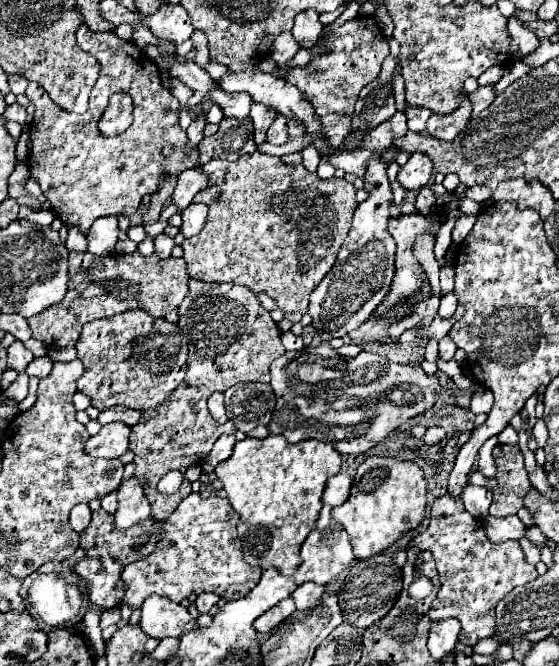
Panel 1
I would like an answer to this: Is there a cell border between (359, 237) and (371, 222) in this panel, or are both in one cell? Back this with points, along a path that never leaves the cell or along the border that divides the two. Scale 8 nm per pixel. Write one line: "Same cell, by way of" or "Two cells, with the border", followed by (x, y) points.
Same cell, by way of (368, 233)

